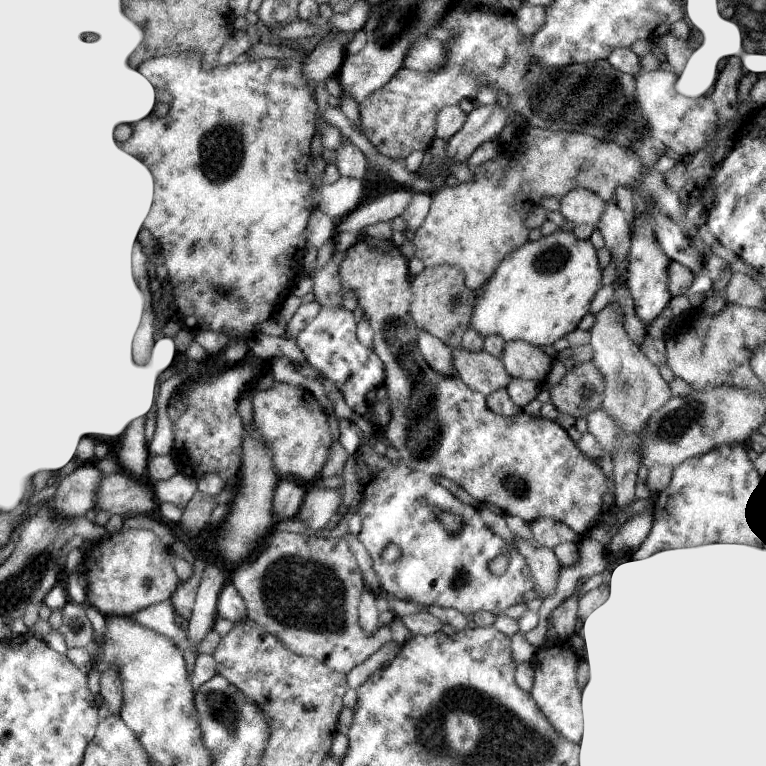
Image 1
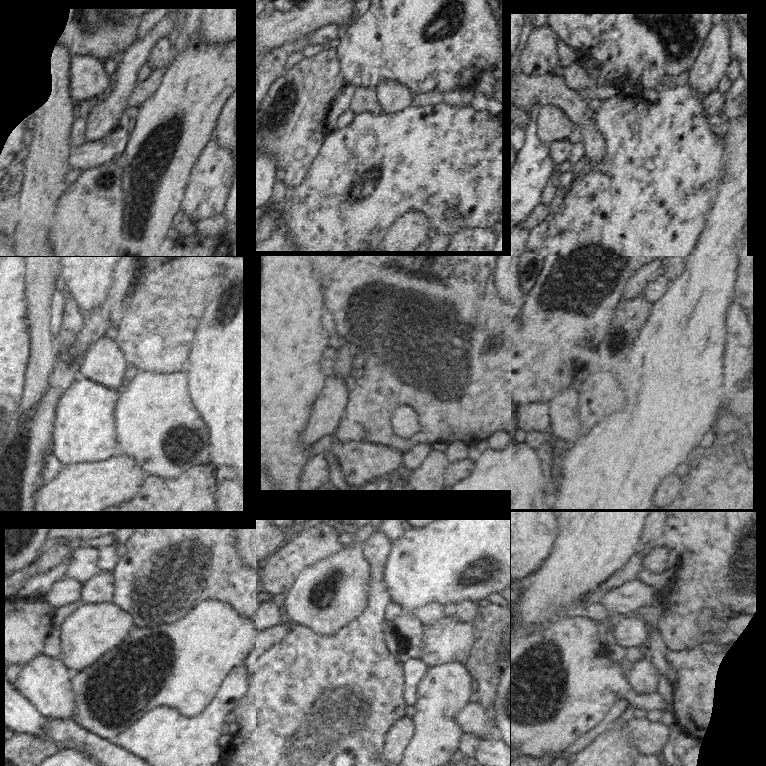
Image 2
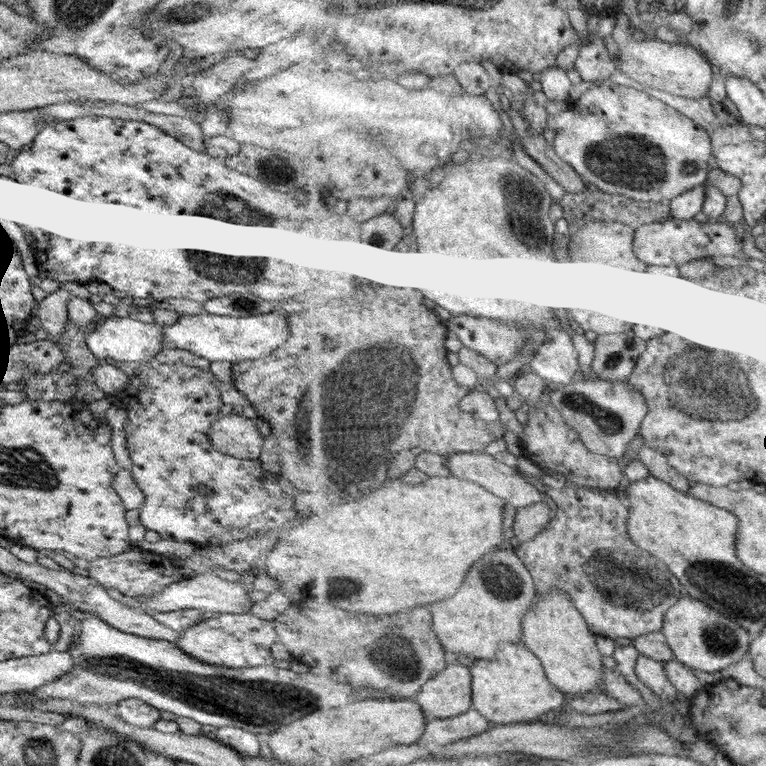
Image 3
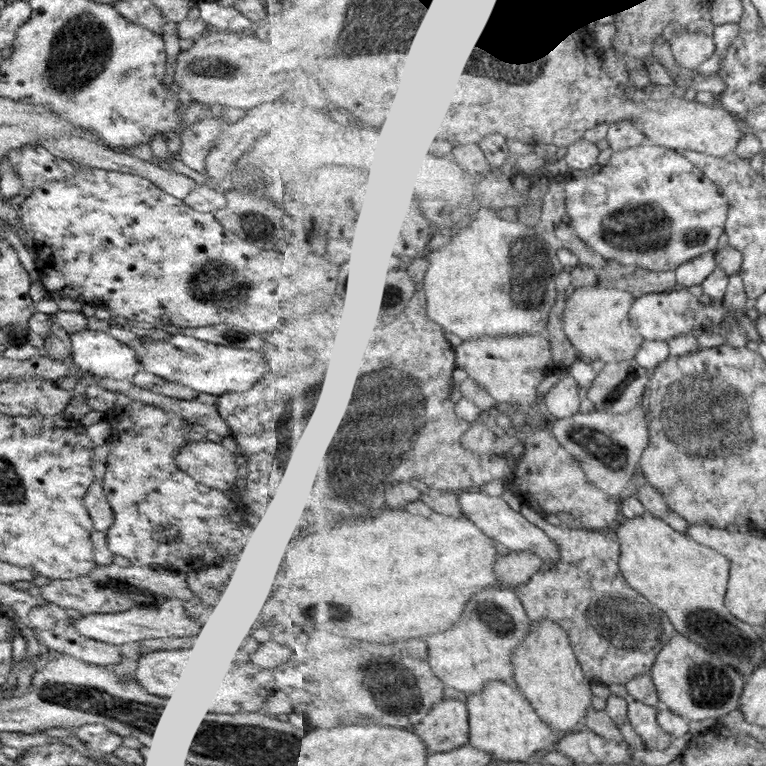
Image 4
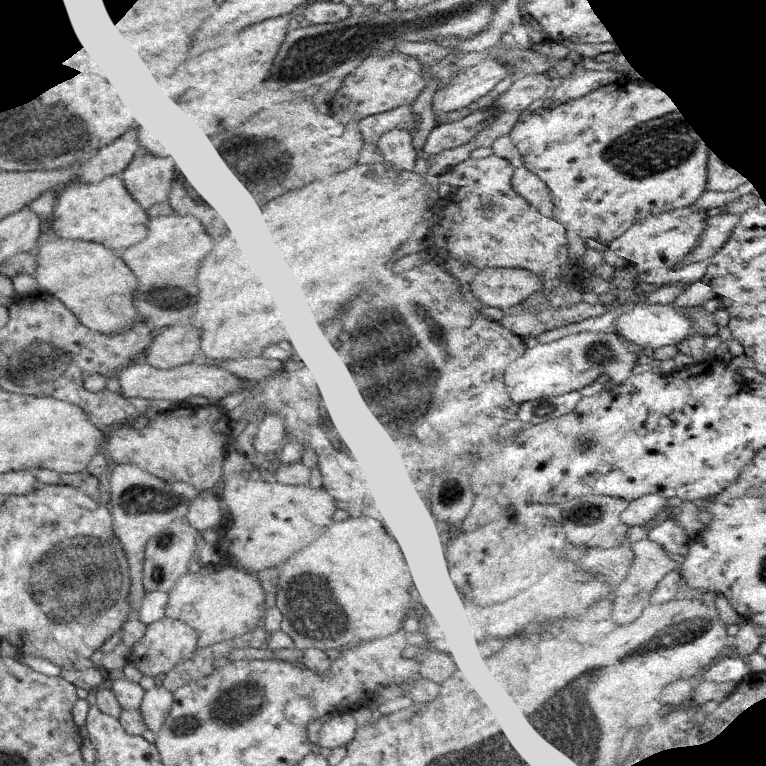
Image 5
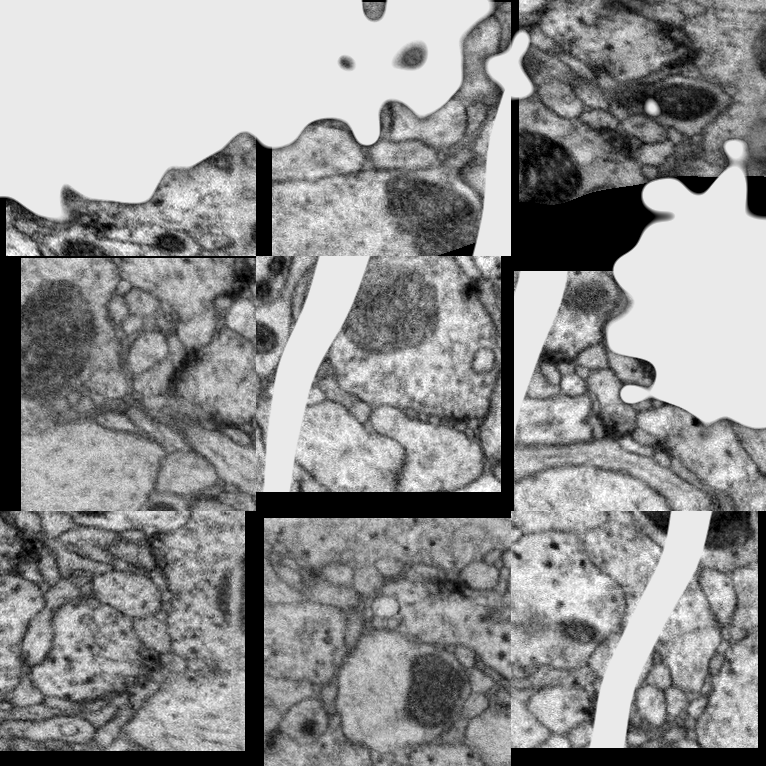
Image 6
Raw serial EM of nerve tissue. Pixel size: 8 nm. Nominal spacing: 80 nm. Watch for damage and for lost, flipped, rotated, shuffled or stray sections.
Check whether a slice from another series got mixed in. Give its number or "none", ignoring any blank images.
1

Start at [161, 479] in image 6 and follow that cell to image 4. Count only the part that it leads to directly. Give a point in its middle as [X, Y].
[518, 568]

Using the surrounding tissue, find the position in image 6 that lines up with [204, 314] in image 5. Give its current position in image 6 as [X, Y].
[156, 489]

